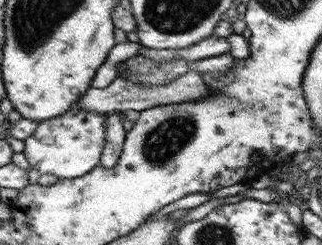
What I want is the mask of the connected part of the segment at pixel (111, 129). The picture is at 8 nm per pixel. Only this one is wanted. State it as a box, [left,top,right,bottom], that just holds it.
[100,112,127,168]

